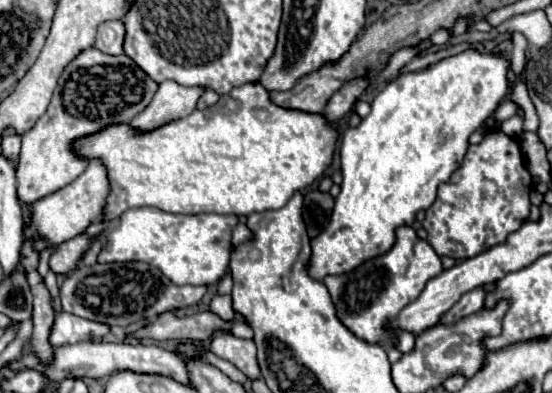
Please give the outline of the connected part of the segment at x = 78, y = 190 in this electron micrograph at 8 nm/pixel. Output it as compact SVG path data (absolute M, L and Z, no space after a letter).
M91 160L85 172L75 178L69 186L57 190L55 194L49 194L47 198L37 200L29 210L29 224L25 224L25 238L33 242L33 250L39 254L43 250L55 250L59 244L67 242L69 238L75 238L87 230L91 222L95 222L103 210L105 198L109 192L107 172L105 166L99 160Z

